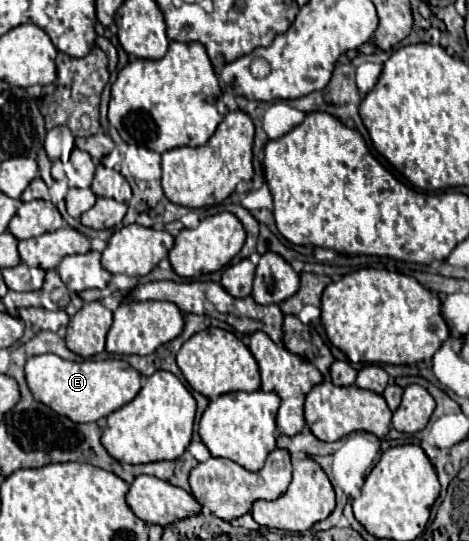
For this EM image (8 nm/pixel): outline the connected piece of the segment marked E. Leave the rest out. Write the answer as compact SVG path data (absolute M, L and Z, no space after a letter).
M38 354L32 356L26 362L26 382L28 388L32 390L34 398L46 406L50 406L54 412L68 416L72 422L96 422L98 418L104 418L118 410L120 406L128 404L142 386L142 376L138 374L136 368L132 368L124 360L82 360L82 362L72 362L72 360L62 360L60 356L54 354Z

